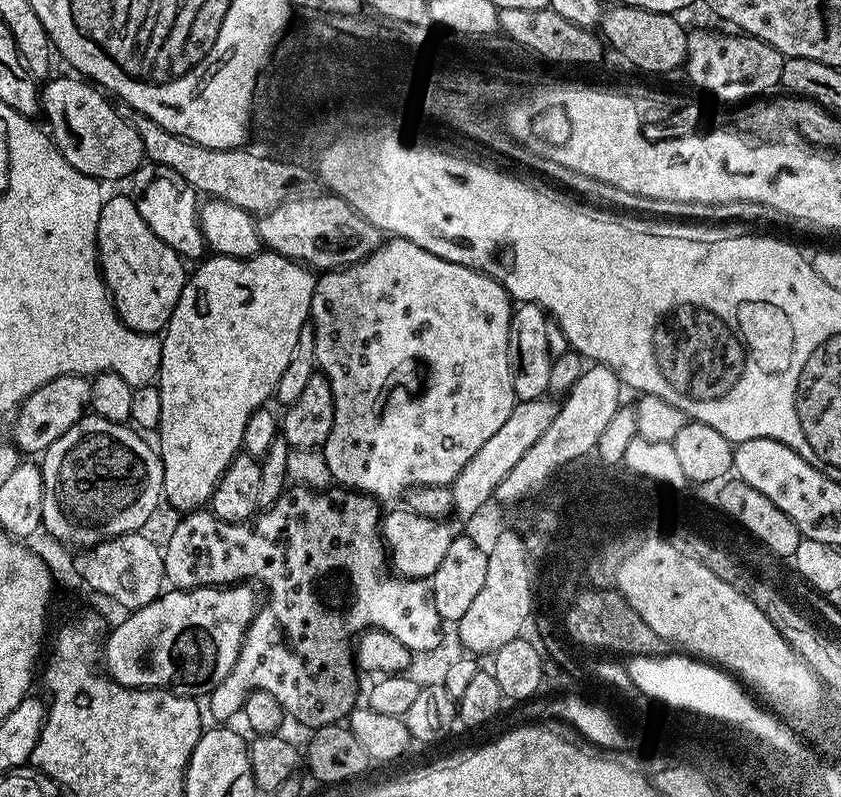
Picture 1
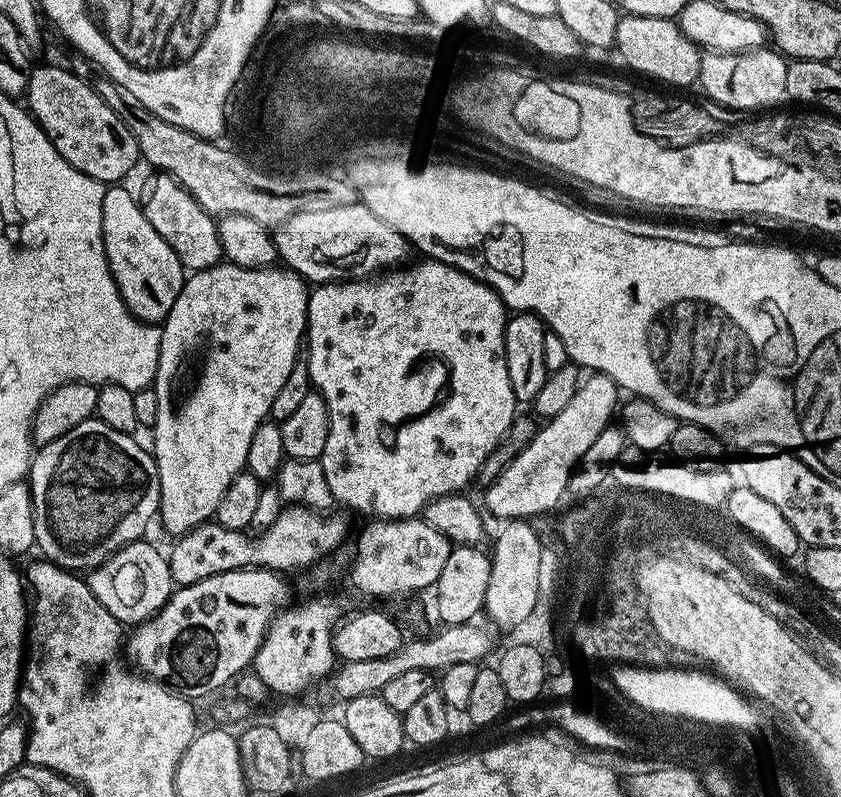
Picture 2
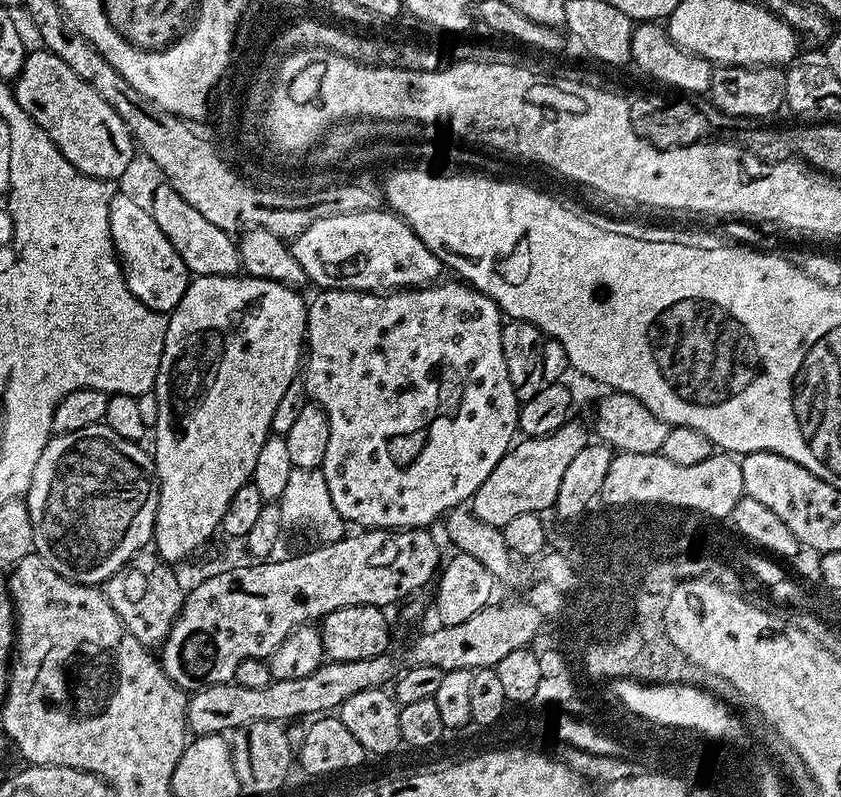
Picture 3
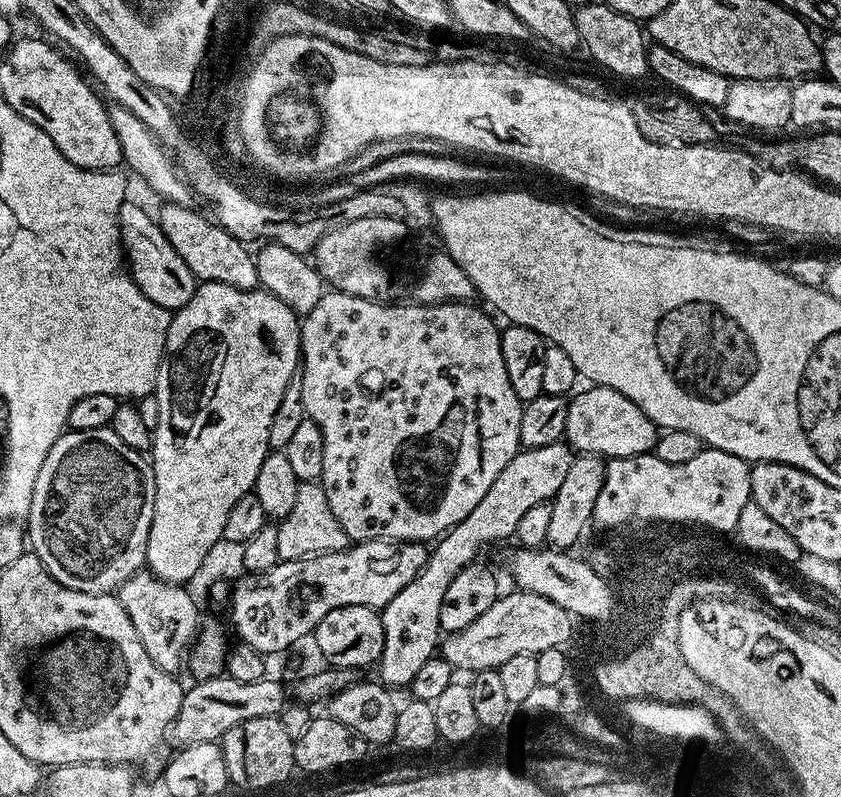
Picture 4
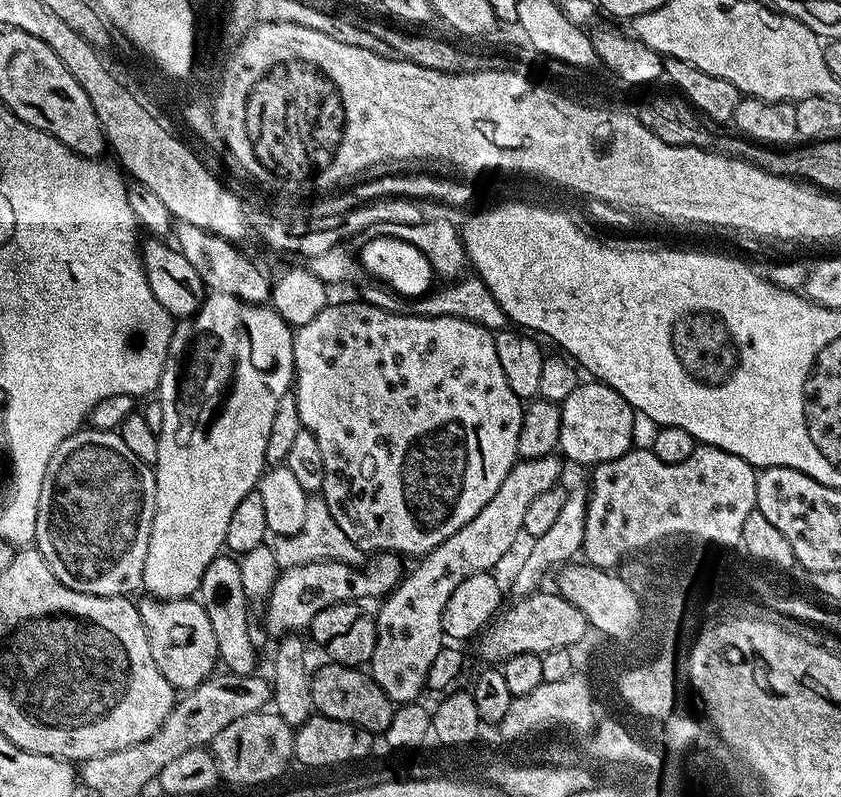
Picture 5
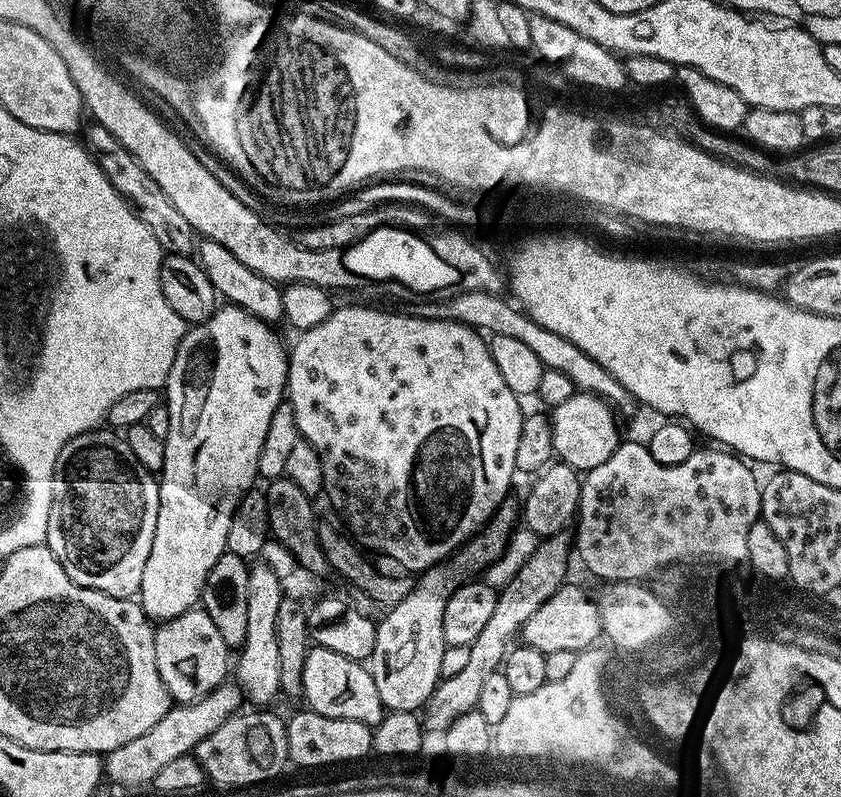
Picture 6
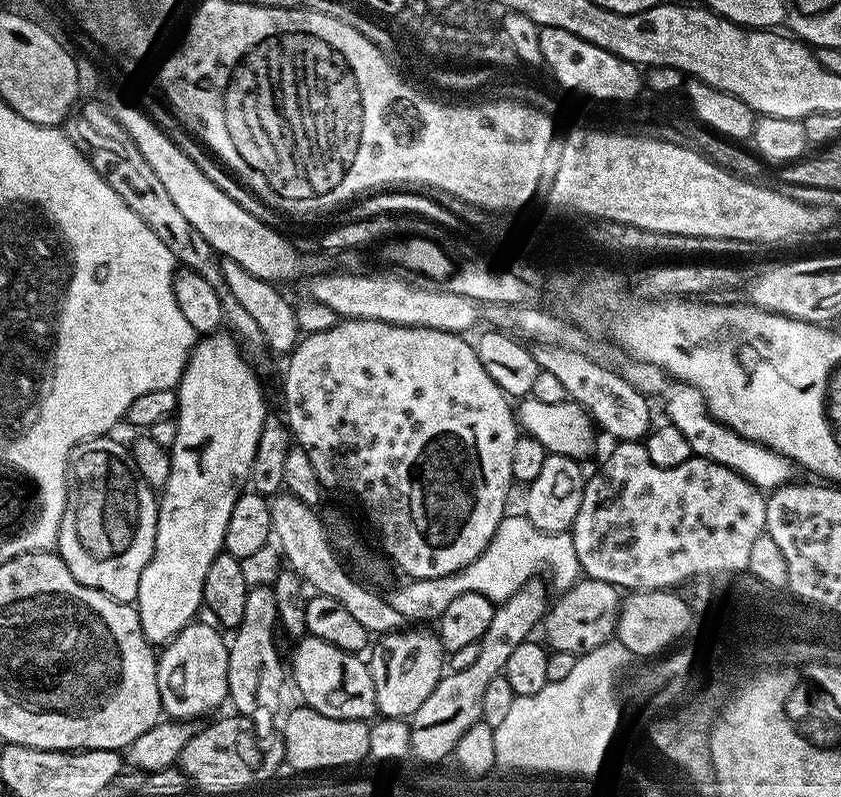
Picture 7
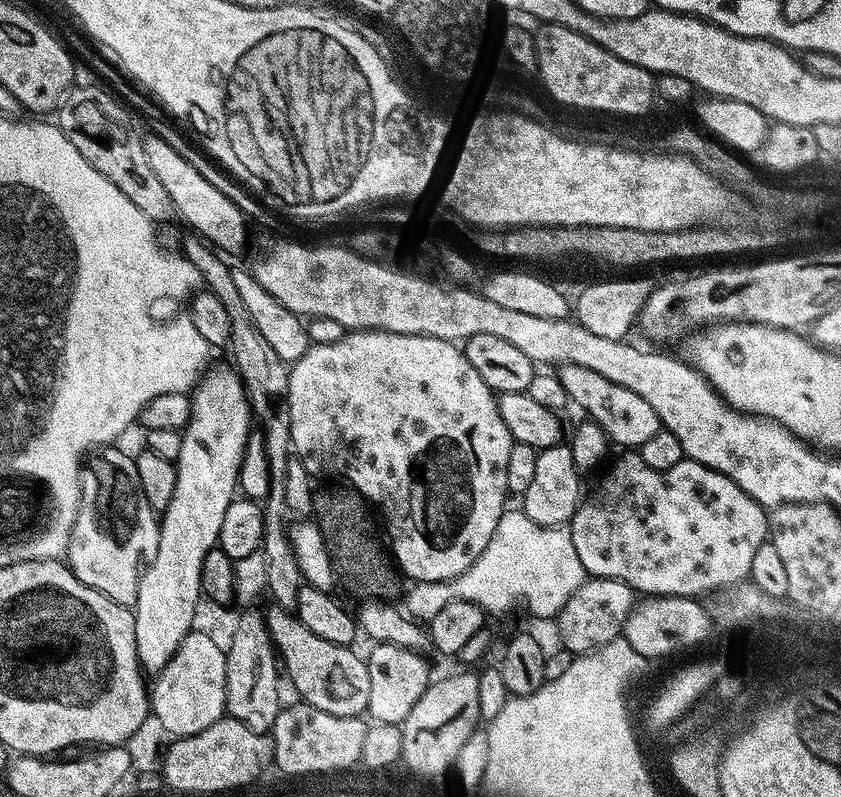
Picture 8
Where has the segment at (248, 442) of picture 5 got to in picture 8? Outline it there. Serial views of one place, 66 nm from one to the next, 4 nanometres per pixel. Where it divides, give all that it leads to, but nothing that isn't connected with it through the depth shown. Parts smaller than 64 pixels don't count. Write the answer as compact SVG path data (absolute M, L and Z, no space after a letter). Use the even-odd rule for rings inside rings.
M209 367L190 393L192 413L187 426L182 429L182 450L174 462L174 498L170 498L170 506L158 520L160 537L156 557L145 567L140 578L138 598L134 605L134 638L138 646L140 667L148 674L159 674L168 665L180 643L192 631L191 619L194 617L194 608L202 597L202 562L206 554L210 554L210 550L217 547L226 506L230 506L230 502L238 496L240 463L244 457L248 433L254 428L254 417L252 408L248 405L248 395L244 392L244 384L240 380L240 373L235 367L227 367Z

